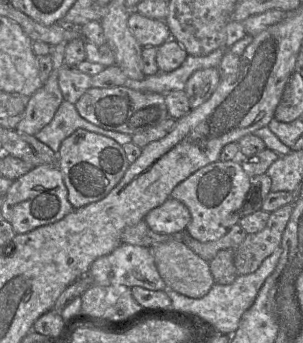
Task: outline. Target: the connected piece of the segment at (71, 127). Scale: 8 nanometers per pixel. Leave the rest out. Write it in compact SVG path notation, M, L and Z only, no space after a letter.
M63 100L57 109L53 119L35 134L35 137L58 153L62 141L77 129L85 129L90 132L104 135L115 140L120 145L131 142L130 134L106 130L96 126L78 113L74 104Z

